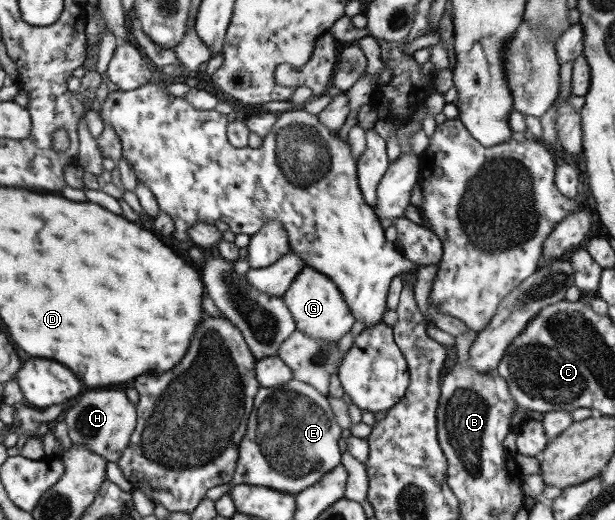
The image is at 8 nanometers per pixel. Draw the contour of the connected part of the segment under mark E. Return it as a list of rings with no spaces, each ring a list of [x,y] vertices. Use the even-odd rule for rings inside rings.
[[[291,379],[281,386],[260,386],[248,414],[247,428],[237,448],[237,460],[229,484],[250,484],[264,486],[287,494],[297,494],[315,484],[323,473],[340,464],[341,428],[335,422],[330,401],[321,395],[313,386]]]

